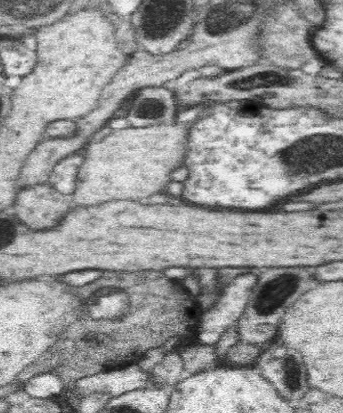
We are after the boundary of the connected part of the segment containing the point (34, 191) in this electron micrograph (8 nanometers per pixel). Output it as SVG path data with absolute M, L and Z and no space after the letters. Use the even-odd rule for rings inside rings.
M47 184L21 190L16 197L16 217L34 231L56 227L70 211L64 195L56 193Z

